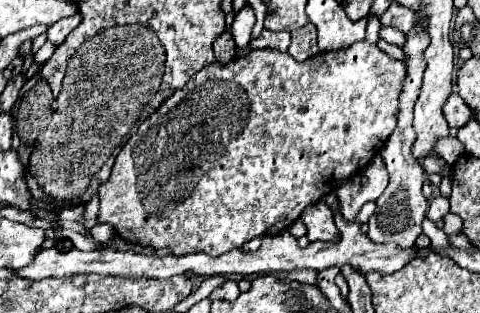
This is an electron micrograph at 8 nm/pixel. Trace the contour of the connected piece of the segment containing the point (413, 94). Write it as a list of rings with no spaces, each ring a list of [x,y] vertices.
[[[417,20],[415,26],[405,34],[405,44],[403,44],[403,54],[407,56],[407,78],[403,82],[403,90],[399,94],[399,110],[397,110],[397,126],[389,140],[385,142],[381,150],[381,158],[389,170],[389,186],[385,192],[377,198],[377,210],[369,218],[369,240],[383,244],[383,242],[395,242],[399,246],[413,246],[417,236],[421,234],[421,222],[427,214],[427,198],[421,192],[421,186],[425,182],[425,170],[419,160],[413,158],[411,148],[415,144],[415,130],[413,130],[413,106],[421,94],[421,84],[423,84],[423,74],[427,68],[427,62],[423,60],[423,52],[429,46],[429,34],[427,34],[427,22]]]

